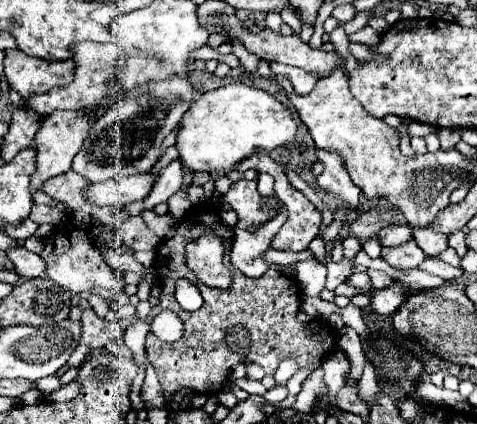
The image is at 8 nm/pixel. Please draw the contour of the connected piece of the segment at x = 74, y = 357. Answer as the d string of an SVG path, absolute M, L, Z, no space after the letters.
M85 309L81 311L81 323L83 323L83 337L81 337L81 345L73 351L67 364L70 367L78 367L83 363L85 357L93 351L93 349L101 349L101 347L109 347L109 343L123 343L123 335L127 329L125 321L107 321L95 315L93 309Z

